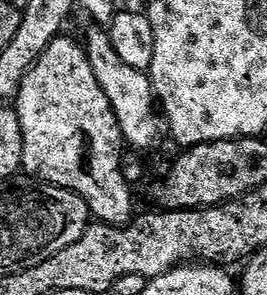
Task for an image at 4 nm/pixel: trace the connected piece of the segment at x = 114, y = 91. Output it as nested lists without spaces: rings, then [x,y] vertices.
[[[93,25],[89,36],[83,39],[83,46],[91,61],[91,69],[95,69],[95,77],[98,78],[103,93],[107,93],[107,101],[111,101],[111,109],[115,109],[115,117],[121,127],[122,140],[128,146],[130,143],[133,149],[155,146],[159,111],[155,106],[153,82],[149,80],[148,74],[139,69],[131,69],[131,65],[127,65],[127,61],[123,61],[123,57],[118,53],[108,30],[100,26]]]

